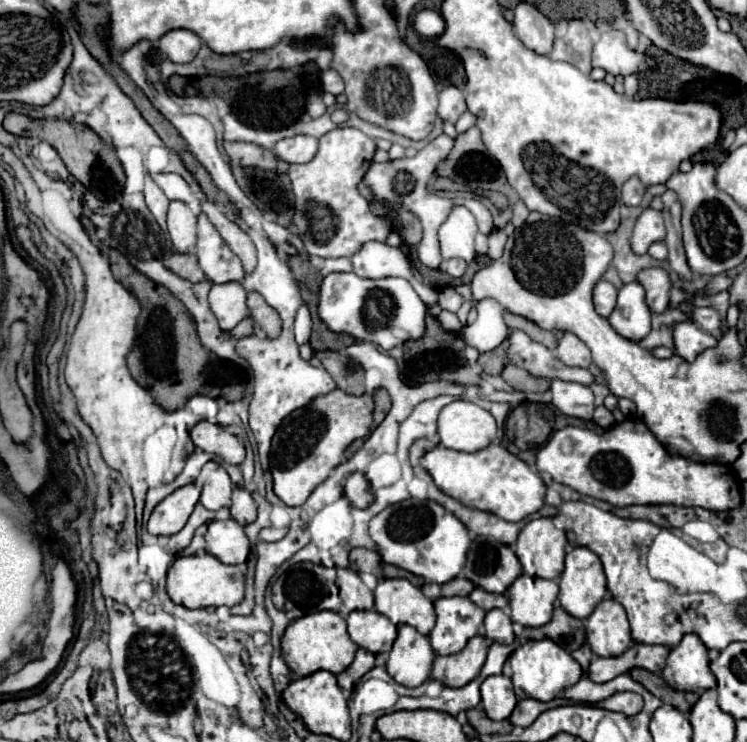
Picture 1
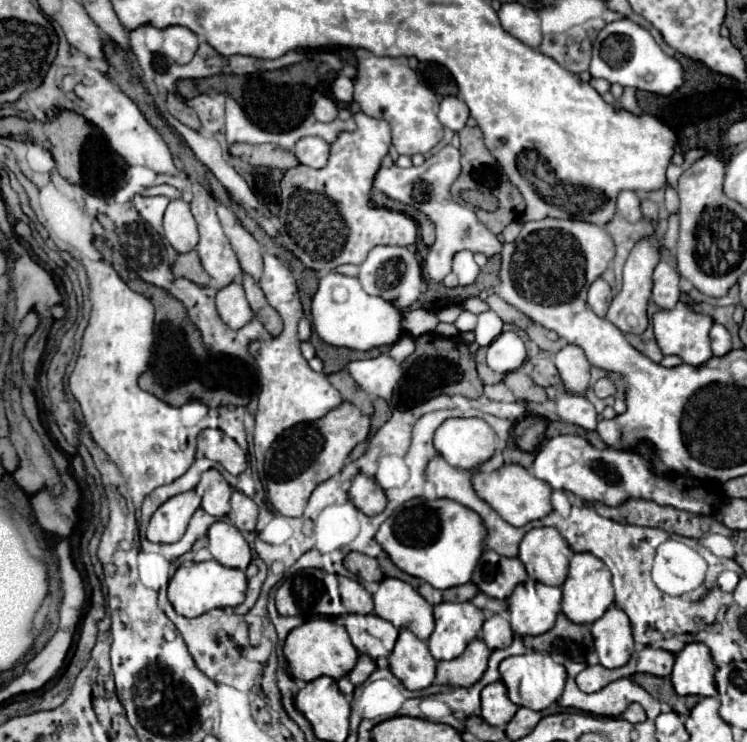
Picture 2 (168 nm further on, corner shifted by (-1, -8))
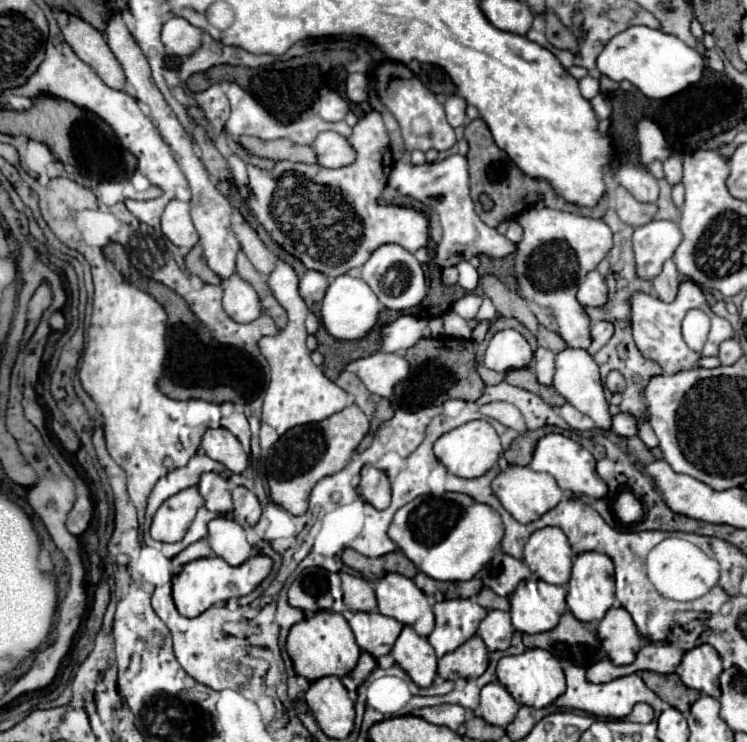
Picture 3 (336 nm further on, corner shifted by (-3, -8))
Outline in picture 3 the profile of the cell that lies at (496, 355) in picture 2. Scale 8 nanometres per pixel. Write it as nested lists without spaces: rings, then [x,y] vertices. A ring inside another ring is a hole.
[[[514,329],[498,331],[484,353],[484,365],[492,371],[510,371],[526,367],[532,361],[528,341]]]

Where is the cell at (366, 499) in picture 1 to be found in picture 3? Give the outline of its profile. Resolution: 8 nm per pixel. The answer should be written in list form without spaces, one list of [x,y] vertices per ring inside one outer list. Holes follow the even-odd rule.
[[[374,465],[362,467],[362,479],[360,479],[360,495],[364,501],[372,503],[376,509],[386,509],[390,505],[390,481],[388,475],[382,469],[376,469]]]

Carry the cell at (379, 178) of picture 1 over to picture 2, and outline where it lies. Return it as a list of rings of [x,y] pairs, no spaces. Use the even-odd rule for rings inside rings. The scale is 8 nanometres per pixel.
[[[446,145],[438,153],[428,157],[420,167],[402,169],[402,167],[392,165],[388,169],[380,169],[374,177],[374,189],[382,191],[390,199],[396,199],[404,205],[420,209],[434,223],[436,241],[428,249],[428,255],[424,259],[424,271],[428,273],[428,277],[432,281],[442,281],[450,273],[452,257],[456,251],[470,249],[474,253],[480,251],[486,257],[492,257],[502,251],[502,243],[498,241],[498,237],[494,233],[490,233],[484,223],[478,221],[474,209],[452,201],[450,185],[456,181],[458,173],[460,173],[460,151],[452,145]]]

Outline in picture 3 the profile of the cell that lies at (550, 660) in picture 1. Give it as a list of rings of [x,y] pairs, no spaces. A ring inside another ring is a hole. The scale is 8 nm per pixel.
[[[526,649],[520,655],[502,657],[496,667],[498,681],[508,689],[508,693],[520,703],[528,707],[546,707],[552,701],[556,701],[566,691],[564,671],[560,667],[560,661],[546,649]]]

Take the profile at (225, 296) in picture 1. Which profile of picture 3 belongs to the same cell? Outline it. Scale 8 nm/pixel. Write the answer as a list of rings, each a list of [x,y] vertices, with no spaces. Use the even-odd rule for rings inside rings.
[[[234,273],[222,283],[224,311],[238,323],[250,323],[262,315],[262,305],[254,287]]]

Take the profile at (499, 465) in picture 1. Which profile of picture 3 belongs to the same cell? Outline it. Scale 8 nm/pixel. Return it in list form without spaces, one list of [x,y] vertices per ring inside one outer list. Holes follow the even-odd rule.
[[[510,465],[506,471],[502,471],[492,481],[492,489],[500,499],[500,503],[504,505],[504,509],[510,511],[510,515],[520,523],[536,521],[552,507],[556,507],[564,495],[564,491],[558,489],[558,483],[554,481],[554,477],[550,477],[550,473],[534,473],[530,467],[518,467],[518,465]]]

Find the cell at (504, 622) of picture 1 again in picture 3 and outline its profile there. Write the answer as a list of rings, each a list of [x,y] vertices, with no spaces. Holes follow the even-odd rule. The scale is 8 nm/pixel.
[[[488,611],[488,615],[482,619],[482,623],[478,627],[478,635],[484,639],[484,643],[490,651],[508,649],[510,641],[512,641],[512,635],[514,635],[510,613]]]

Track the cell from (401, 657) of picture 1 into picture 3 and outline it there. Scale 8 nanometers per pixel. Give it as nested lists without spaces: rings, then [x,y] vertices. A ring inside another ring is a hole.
[[[404,627],[390,655],[420,687],[430,687],[436,677],[436,653],[426,637],[420,637],[412,627]]]

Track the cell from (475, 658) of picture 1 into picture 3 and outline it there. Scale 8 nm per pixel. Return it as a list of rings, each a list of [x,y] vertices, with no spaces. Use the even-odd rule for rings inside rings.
[[[474,635],[470,641],[454,649],[454,653],[446,653],[446,657],[438,659],[438,675],[448,681],[456,681],[460,677],[480,677],[488,667],[488,649],[484,641]]]

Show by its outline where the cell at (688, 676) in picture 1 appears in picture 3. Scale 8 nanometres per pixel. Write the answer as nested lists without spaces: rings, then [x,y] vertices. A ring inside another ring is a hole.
[[[700,645],[684,653],[676,673],[690,689],[696,689],[710,697],[720,697],[718,677],[722,673],[722,661],[712,645]]]

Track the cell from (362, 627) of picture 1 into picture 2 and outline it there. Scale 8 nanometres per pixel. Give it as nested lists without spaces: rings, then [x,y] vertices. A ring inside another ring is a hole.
[[[374,613],[346,615],[344,627],[358,653],[364,653],[372,659],[388,657],[398,637],[398,629],[392,623],[376,617]]]

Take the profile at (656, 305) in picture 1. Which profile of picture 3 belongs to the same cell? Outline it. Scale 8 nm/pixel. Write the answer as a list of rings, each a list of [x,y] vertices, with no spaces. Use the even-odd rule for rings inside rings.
[[[666,261],[664,263],[662,273],[652,279],[652,285],[654,285],[654,293],[656,293],[658,299],[668,301],[668,303],[676,299],[678,285],[680,285],[680,273],[676,271],[674,261]]]

